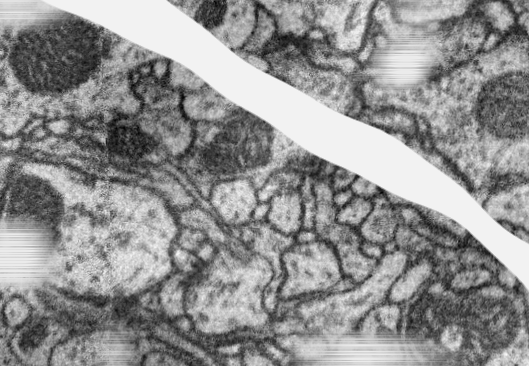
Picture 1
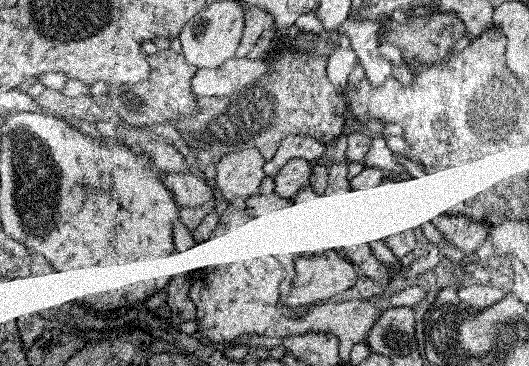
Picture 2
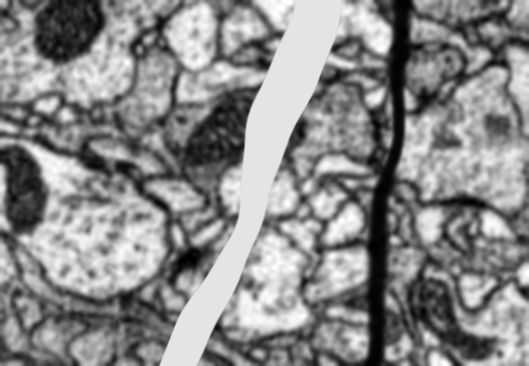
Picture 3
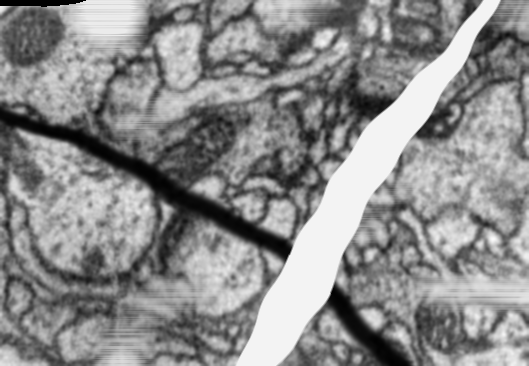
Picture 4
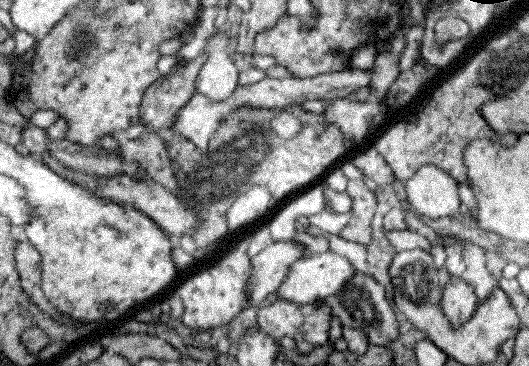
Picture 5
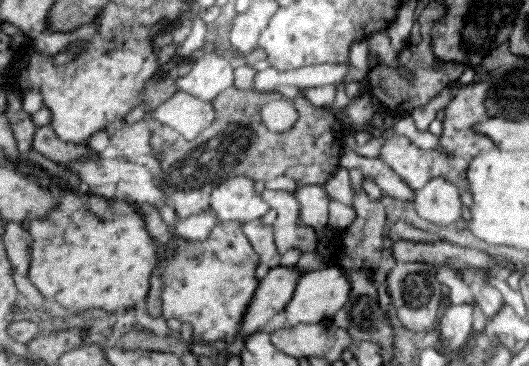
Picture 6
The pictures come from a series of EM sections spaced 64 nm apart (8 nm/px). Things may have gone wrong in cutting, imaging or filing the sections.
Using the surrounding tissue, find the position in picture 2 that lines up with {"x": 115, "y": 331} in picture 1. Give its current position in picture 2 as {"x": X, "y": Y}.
{"x": 129, "y": 332}

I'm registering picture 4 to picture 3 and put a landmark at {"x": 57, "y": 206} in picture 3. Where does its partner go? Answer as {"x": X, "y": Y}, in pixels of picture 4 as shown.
{"x": 63, "y": 179}

